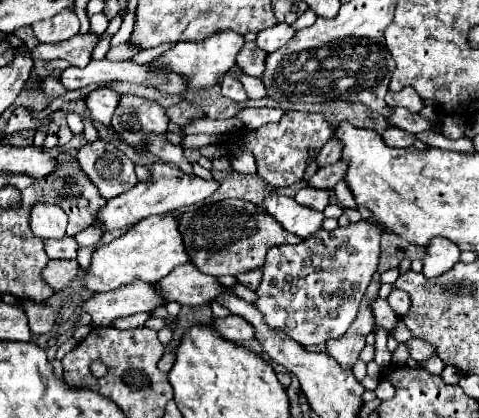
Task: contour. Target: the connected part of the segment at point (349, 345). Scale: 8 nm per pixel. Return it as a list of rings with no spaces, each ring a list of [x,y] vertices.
[[[371,282],[369,284],[369,288],[367,288],[367,292],[363,296],[363,302],[361,302],[359,316],[351,324],[347,334],[343,338],[339,338],[339,340],[327,342],[327,354],[333,356],[345,368],[351,368],[357,362],[359,352],[365,348],[367,334],[375,330],[375,316],[371,312],[371,302],[373,302],[373,298],[377,298],[379,286],[381,286],[381,282]]]

